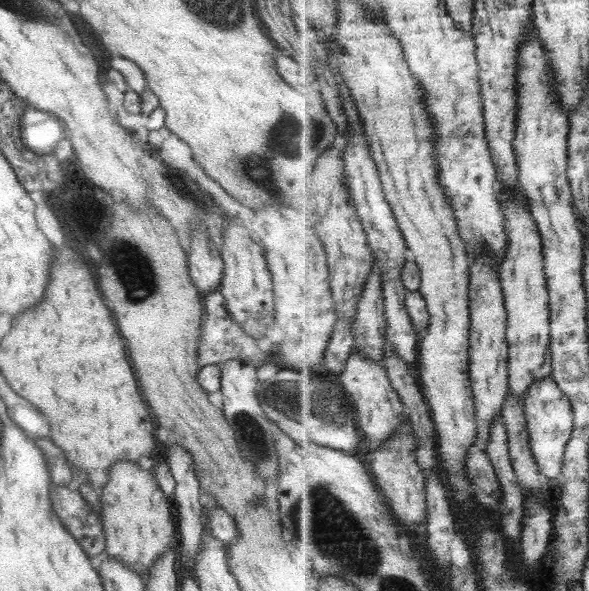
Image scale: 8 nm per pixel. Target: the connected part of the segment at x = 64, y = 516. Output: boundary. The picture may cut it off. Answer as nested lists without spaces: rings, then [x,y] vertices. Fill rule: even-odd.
[[[49,486],[49,500],[66,532],[79,544],[88,557],[101,554],[105,547],[102,522],[89,510],[81,496],[71,487]]]

